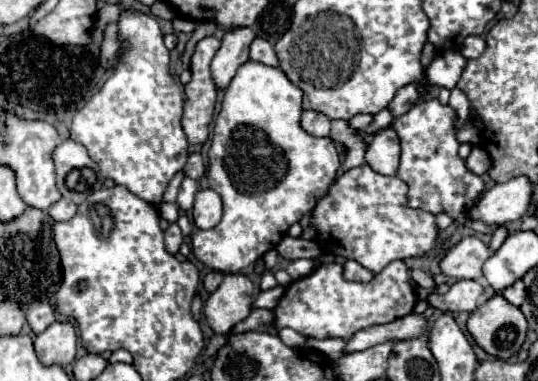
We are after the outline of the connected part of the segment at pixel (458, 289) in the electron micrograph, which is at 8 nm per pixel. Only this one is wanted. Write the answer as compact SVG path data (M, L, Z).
M459 280L445 294L431 294L429 304L447 312L473 312L477 308L477 300L483 294L483 286L477 280Z

